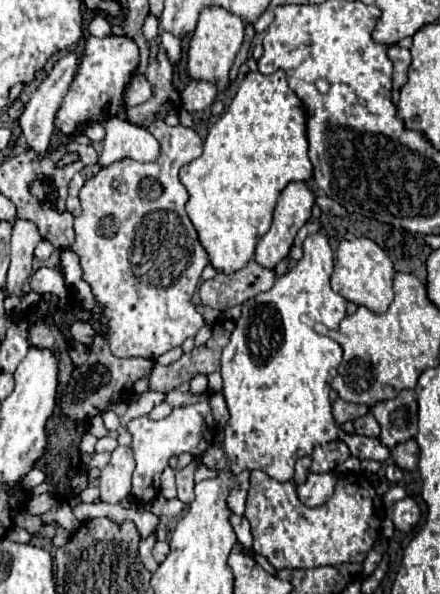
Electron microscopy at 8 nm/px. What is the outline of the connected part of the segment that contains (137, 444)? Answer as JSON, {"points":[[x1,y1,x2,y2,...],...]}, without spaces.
{"points":[[199,401,187,407,177,407,173,413,161,421,151,421,149,417,137,417,127,423,127,431,133,437,131,449,135,457,135,471,133,471,133,497,139,503,151,501,159,493,159,477,161,469,169,463,171,455,179,455,183,451,199,457,215,437,215,421,211,415,211,407,207,401]]}

